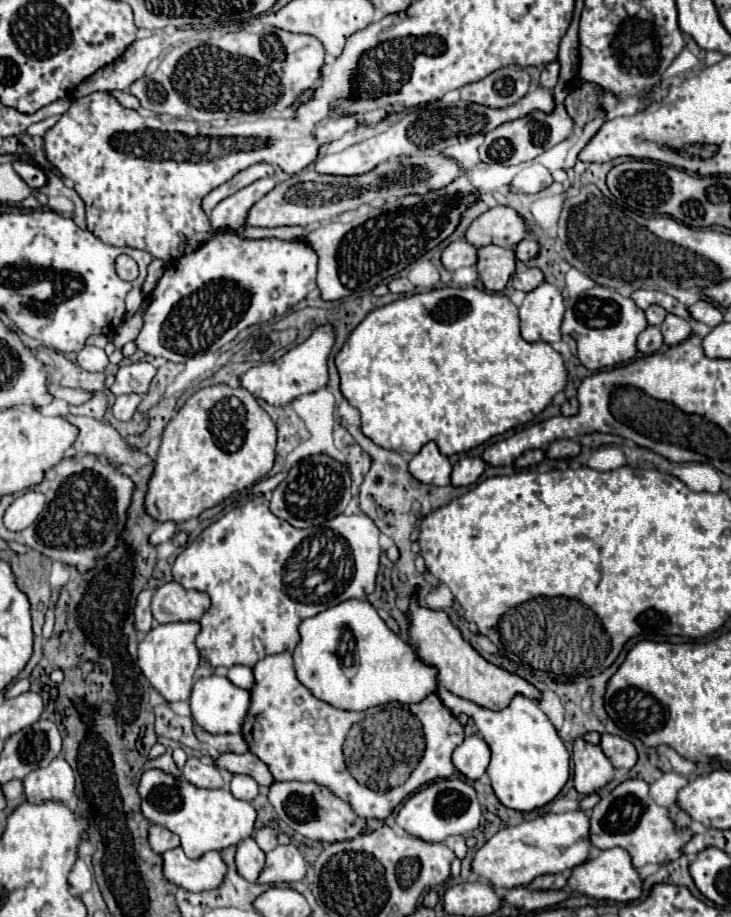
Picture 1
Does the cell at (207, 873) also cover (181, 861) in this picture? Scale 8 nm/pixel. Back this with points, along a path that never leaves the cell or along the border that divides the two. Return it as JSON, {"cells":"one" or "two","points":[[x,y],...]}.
{"cells":"one","points":[[195,869]]}

